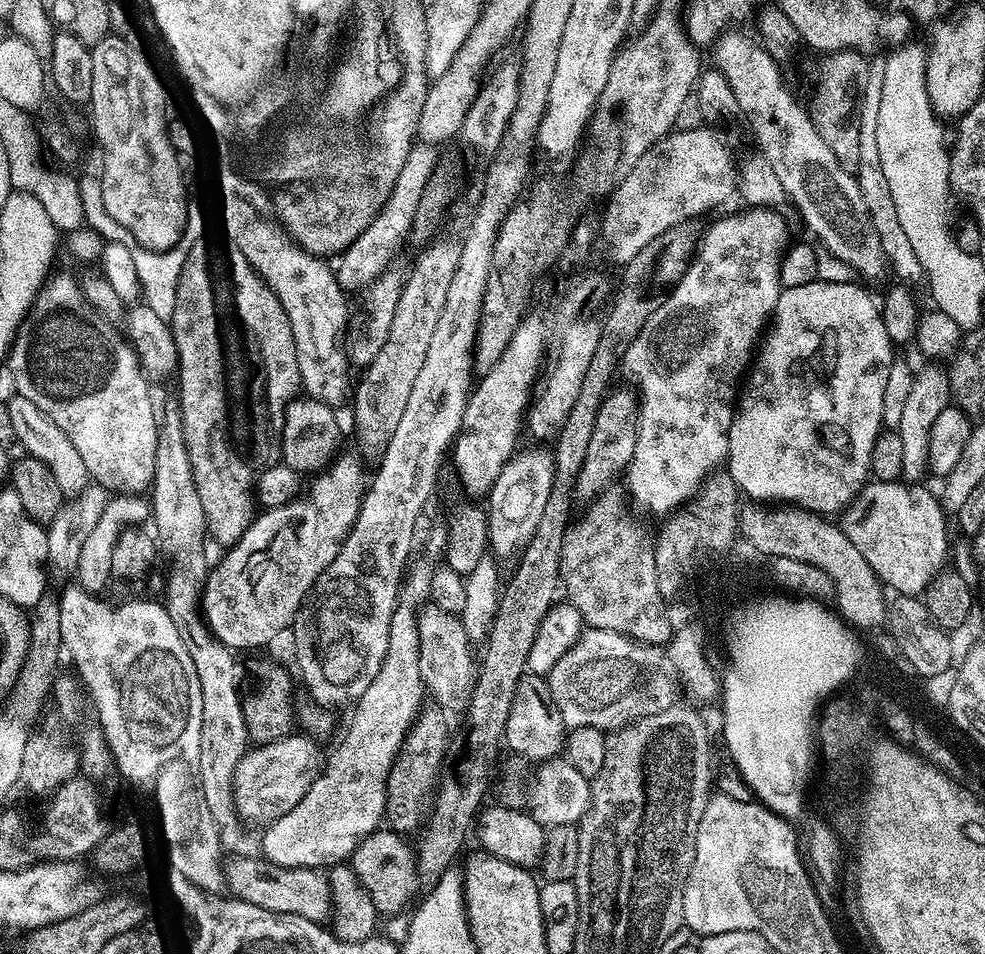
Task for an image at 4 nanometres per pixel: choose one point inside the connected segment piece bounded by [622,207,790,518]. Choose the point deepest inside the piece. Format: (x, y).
(696, 345)

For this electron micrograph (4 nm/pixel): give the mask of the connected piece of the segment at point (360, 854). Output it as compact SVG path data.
M377 830L365 836L364 841L357 846L350 857L373 905L381 913L400 912L408 903L411 905L417 899L416 891L420 888L422 872L418 867L417 853L404 840L407 839L401 833Z

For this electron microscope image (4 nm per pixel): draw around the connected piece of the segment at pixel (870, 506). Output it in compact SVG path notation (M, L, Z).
M873 479L842 513L846 538L858 546L880 583L905 598L925 593L950 560L949 517L937 493L923 486L920 482Z

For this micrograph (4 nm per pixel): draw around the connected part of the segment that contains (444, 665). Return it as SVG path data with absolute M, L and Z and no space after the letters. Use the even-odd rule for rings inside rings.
M432 606L432 609L425 612L422 620L416 629L416 638L420 642L420 669L422 670L423 682L427 691L437 699L435 700L441 707L451 712L459 712L467 709L471 703L472 693L476 688L476 681L479 679L479 667L474 662L470 638L465 626L462 624L463 619L459 615L452 614L443 610L439 606Z

